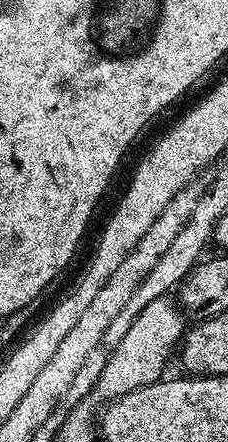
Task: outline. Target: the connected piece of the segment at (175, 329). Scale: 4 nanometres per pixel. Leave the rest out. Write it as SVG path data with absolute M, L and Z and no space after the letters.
M165 296L150 300L150 304L146 304L146 308L138 312L126 336L122 336L122 340L106 360L106 368L102 368L102 374L96 381L95 397L104 398L103 400L120 398L126 392L134 392L161 381L160 358L166 357L171 350L173 353L186 333L185 315L178 309L177 303L170 299L171 297Z

